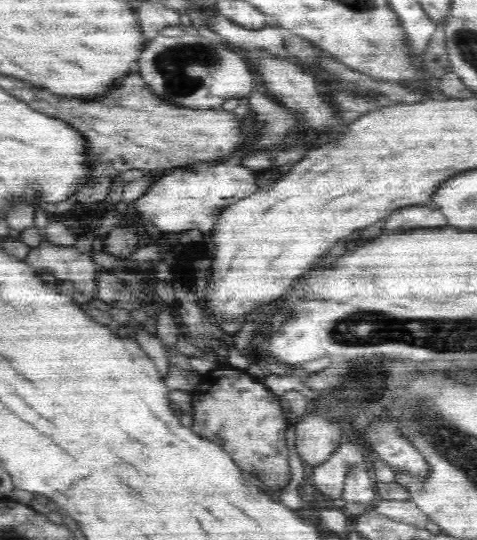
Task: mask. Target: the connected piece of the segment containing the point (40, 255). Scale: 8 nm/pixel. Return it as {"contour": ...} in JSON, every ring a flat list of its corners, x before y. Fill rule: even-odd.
{"contour":[[41,229,43,240,39,246,31,248,29,262,33,262,37,268,47,268,49,273,55,274,59,281,70,280,75,284,77,294,73,298,95,298,93,296,93,272,95,263,90,253,77,250,75,245,60,246,49,242,45,232]]}

